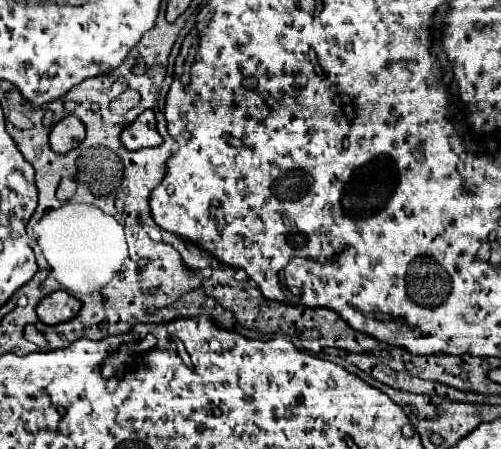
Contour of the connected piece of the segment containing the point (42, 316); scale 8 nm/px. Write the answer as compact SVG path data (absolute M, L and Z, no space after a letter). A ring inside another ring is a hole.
M53 292L49 296L45 296L39 304L37 304L37 316L43 324L61 324L67 322L71 318L77 316L77 312L81 310L81 302L67 294L67 292Z

